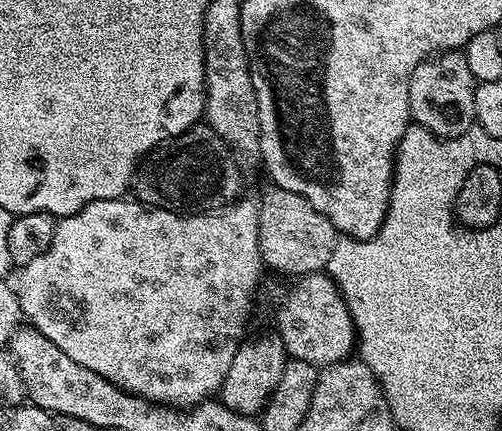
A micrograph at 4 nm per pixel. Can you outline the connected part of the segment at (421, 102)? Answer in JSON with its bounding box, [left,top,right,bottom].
[410,51,477,139]

